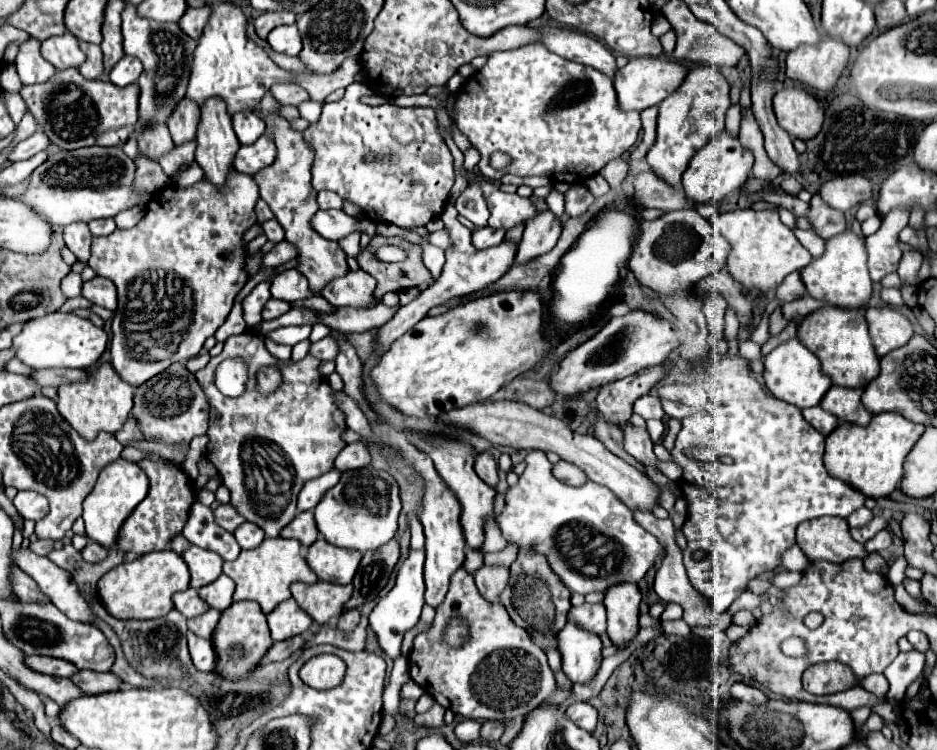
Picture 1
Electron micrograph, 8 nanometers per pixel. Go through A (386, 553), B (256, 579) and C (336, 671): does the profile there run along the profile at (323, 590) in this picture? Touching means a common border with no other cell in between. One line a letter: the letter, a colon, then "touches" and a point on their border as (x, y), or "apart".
A: touches (350, 597)
B: touches (302, 582)
C: apart

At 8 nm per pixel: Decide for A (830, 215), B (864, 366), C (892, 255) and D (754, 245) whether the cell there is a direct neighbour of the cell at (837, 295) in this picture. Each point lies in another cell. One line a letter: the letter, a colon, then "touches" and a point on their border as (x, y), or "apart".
A: touches (836, 234)
B: touches (843, 306)
C: touches (867, 259)
D: touches (806, 265)

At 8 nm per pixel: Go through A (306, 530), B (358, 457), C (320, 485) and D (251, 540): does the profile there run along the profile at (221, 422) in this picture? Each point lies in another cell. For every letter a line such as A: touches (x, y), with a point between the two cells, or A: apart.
A: touches (288, 523)
B: touches (338, 455)
C: touches (308, 481)
D: touches (257, 526)

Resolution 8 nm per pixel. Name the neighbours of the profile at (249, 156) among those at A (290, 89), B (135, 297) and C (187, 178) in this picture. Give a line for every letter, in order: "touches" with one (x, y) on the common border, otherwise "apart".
A: apart
B: touches (243, 173)
C: apart

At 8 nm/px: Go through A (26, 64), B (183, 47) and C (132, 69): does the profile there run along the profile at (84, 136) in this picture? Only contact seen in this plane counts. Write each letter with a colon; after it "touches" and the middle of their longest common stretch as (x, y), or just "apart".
A: touches (42, 82)
B: touches (137, 106)
C: touches (121, 86)

